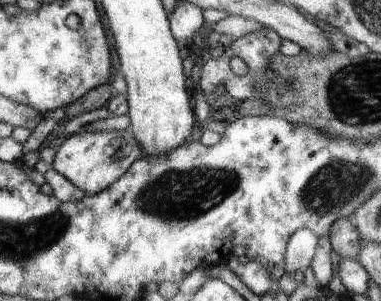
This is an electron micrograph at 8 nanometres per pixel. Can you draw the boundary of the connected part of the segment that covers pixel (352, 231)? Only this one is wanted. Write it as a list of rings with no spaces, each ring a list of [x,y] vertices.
[[[337,219],[331,227],[331,245],[340,258],[359,261],[362,243],[361,235],[352,219]]]

